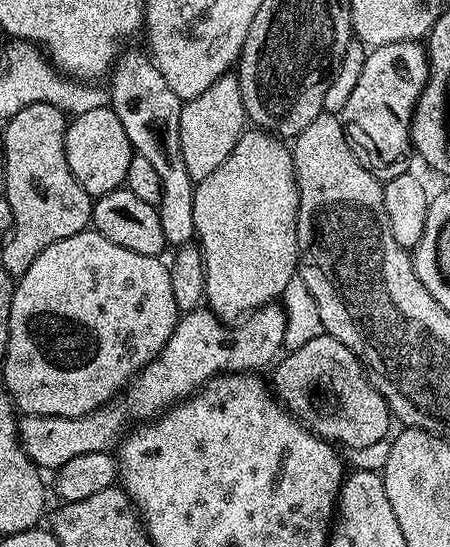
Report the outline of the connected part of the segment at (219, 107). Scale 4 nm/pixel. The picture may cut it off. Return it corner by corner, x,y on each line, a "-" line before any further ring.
235,74
221,77
209,90
205,90
205,94
197,94
197,98
184,103
181,110
181,154
192,181
209,178
209,174
213,174
213,170
233,154
233,146
237,146
247,123
239,78

